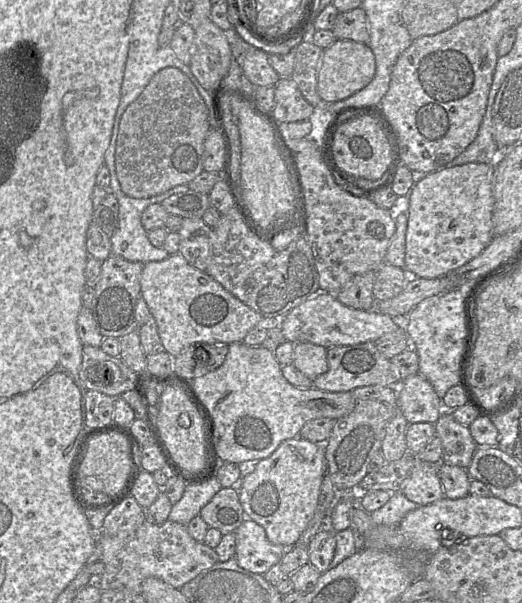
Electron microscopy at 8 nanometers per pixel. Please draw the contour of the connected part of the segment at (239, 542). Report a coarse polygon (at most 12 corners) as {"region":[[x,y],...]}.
{"region":[[247,517],[236,529],[238,565],[261,575],[290,548]]}

